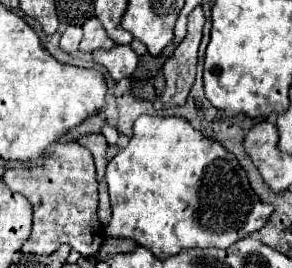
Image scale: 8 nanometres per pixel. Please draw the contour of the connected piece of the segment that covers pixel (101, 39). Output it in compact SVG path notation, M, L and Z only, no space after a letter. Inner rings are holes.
M90 17L84 25L84 37L80 43L80 51L96 51L96 49L110 49L116 43L108 37L108 33L104 31L102 23L96 17Z

